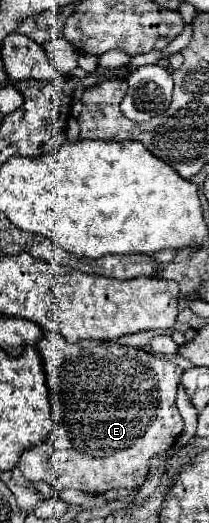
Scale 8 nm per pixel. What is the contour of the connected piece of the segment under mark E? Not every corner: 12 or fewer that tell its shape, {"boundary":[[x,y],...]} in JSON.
{"boundary":[[42,336],[54,430],[30,482],[138,488],[184,428],[184,370]]}

